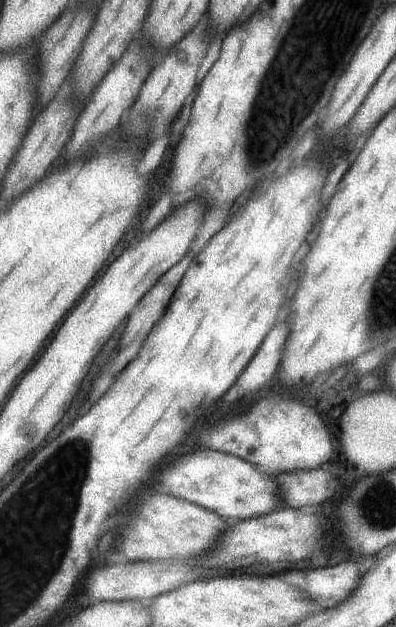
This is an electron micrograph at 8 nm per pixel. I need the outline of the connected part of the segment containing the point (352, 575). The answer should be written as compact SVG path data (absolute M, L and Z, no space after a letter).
M344 562L336 566L317 567L298 573L296 579L318 602L321 610L343 605L362 584L364 572L358 567L359 562Z

